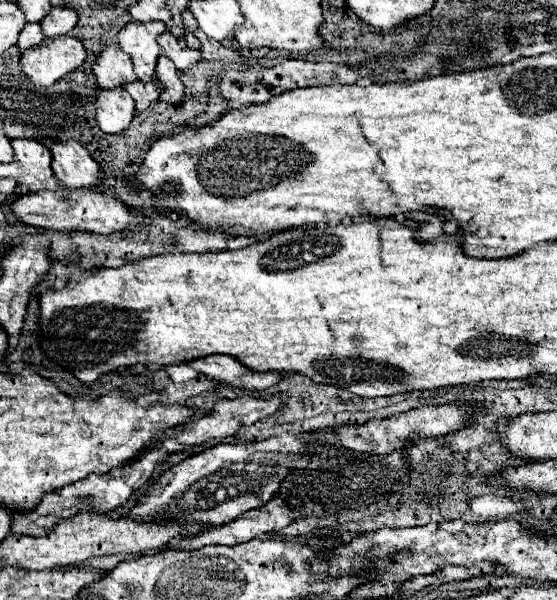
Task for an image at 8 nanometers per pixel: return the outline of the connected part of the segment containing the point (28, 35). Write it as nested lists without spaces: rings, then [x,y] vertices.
[[[27,24],[27,26],[21,30],[21,34],[19,34],[17,48],[19,48],[19,52],[23,54],[23,52],[29,50],[31,46],[37,46],[43,38],[45,38],[45,36],[43,36],[39,24]]]

